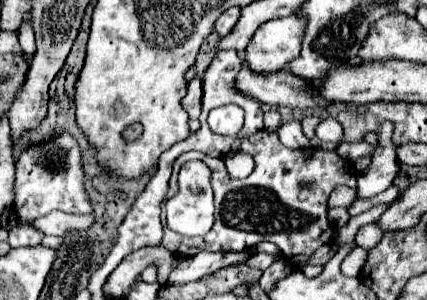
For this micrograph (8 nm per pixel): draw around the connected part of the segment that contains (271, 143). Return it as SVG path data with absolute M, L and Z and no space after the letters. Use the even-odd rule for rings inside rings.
M260 131L242 143L242 151L252 155L256 165L254 171L244 179L232 179L226 175L226 165L221 158L209 157L192 150L180 155L173 164L174 175L170 177L166 199L178 192L180 165L191 160L208 163L212 169L212 189L216 205L216 223L202 237L184 237L167 227L165 202L161 208L161 222L164 228L162 245L180 257L192 257L198 251L244 251L252 249L260 241L272 241L280 247L282 255L292 267L302 267L314 255L316 249L334 239L334 227L328 221L328 197L336 185L357 187L354 167L342 159L336 151L324 149L288 149L280 143L276 133ZM300 181L310 181L312 189L302 189Z

